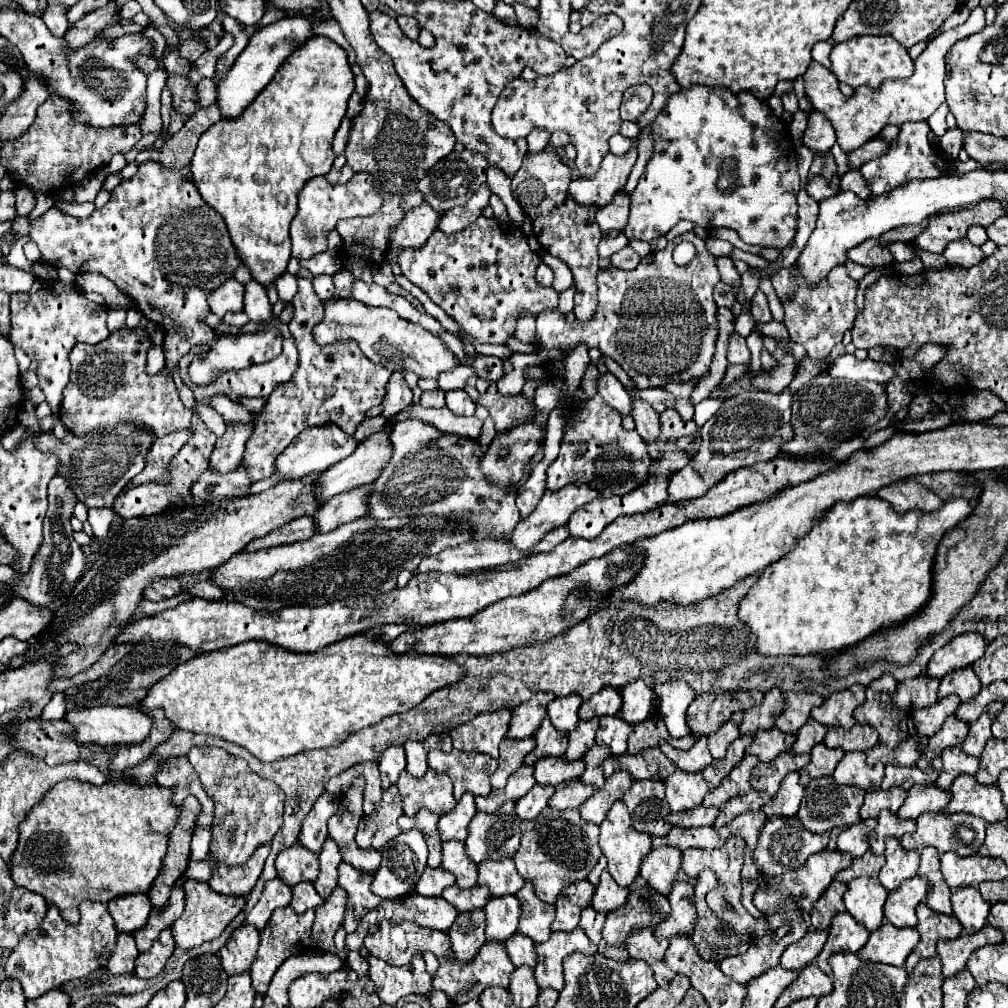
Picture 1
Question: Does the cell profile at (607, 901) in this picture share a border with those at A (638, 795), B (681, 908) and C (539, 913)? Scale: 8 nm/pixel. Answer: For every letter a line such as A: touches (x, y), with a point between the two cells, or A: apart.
A: apart
B: apart
C: apart

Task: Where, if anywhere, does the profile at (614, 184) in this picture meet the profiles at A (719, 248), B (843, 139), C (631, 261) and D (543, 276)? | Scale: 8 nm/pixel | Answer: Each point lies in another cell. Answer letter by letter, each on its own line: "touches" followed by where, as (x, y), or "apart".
A: apart
B: apart
C: apart
D: apart

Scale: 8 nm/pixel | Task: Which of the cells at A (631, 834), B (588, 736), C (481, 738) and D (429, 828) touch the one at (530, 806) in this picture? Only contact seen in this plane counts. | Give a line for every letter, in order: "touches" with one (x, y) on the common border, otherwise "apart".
A: apart
B: apart
C: apart
D: apart

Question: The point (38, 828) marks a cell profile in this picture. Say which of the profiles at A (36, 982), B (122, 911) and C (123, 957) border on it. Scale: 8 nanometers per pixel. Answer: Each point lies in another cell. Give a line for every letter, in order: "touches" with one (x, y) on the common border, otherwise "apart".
A: touches (78, 910)
B: touches (126, 894)
C: apart

